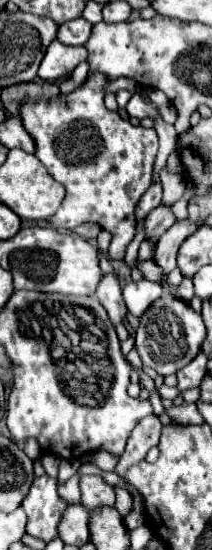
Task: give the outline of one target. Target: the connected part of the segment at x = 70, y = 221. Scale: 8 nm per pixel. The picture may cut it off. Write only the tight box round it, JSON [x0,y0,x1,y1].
[22,74,158,260]

